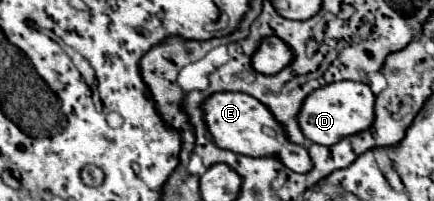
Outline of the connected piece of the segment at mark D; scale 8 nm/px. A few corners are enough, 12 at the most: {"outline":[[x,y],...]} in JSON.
{"outline":[[359,81],[313,91],[299,125],[333,145],[367,131],[375,95]]}

